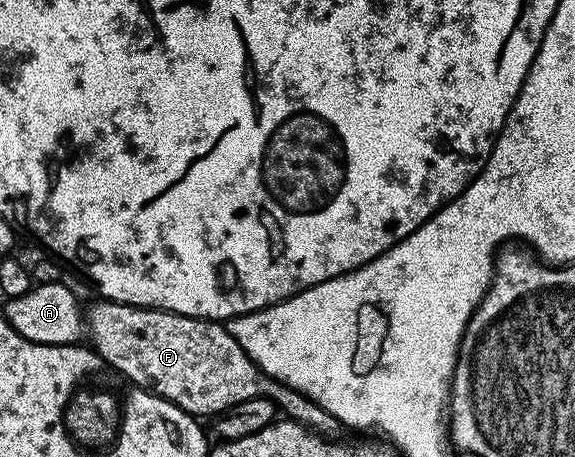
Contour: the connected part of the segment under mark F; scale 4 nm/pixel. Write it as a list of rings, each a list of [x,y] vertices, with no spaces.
[[[106,298],[95,301],[85,311],[90,344],[99,358],[110,368],[112,365],[121,376],[128,377],[132,386],[172,401],[196,419],[214,418],[237,403],[245,403],[245,399],[270,397],[288,421],[304,425],[328,439],[338,438],[342,434],[339,432],[344,432],[344,425],[313,403],[313,399],[265,376],[222,322],[181,316],[162,309],[143,309]]]

